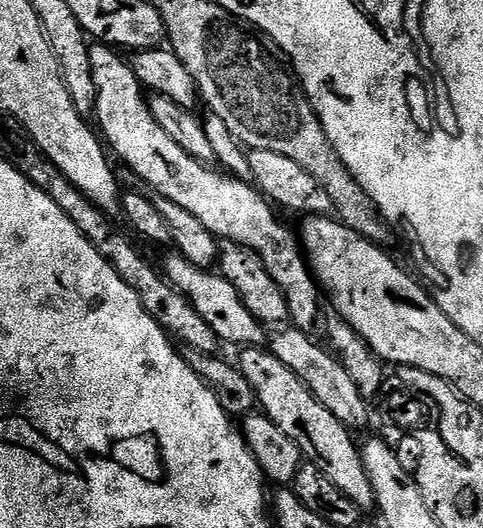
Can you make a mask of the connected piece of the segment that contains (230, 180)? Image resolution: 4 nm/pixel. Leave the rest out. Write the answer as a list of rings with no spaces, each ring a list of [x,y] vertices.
[[[92,45],[89,46],[88,52],[94,73],[94,85],[96,86],[94,119],[100,122],[99,134],[106,140],[107,146],[111,148],[114,155],[114,150],[116,150],[117,157],[125,159],[132,166],[133,173],[138,178],[145,179],[157,191],[155,194],[159,198],[174,201],[174,205],[182,205],[182,209],[194,213],[194,217],[198,217],[198,221],[202,221],[202,225],[206,225],[206,229],[211,235],[215,235],[217,240],[229,239],[238,245],[250,248],[262,261],[262,265],[266,265],[270,277],[274,277],[274,281],[278,281],[278,285],[286,297],[291,326],[304,331],[307,335],[315,336],[316,330],[319,327],[321,330],[322,327],[322,319],[320,323],[320,295],[322,296],[322,291],[304,258],[297,236],[293,232],[291,235],[280,224],[279,217],[275,215],[277,212],[274,210],[273,204],[265,199],[251,182],[238,179],[223,170],[213,169],[209,164],[200,163],[194,157],[190,157],[190,153],[186,153],[186,149],[182,149],[182,145],[178,145],[178,141],[174,141],[174,137],[170,137],[170,133],[166,133],[166,129],[162,129],[162,125],[158,125],[158,121],[154,121],[148,108],[145,88],[141,87],[139,81],[136,80],[136,74],[132,72],[131,66],[125,60],[123,63],[116,56],[119,54],[113,48],[107,45]]]

